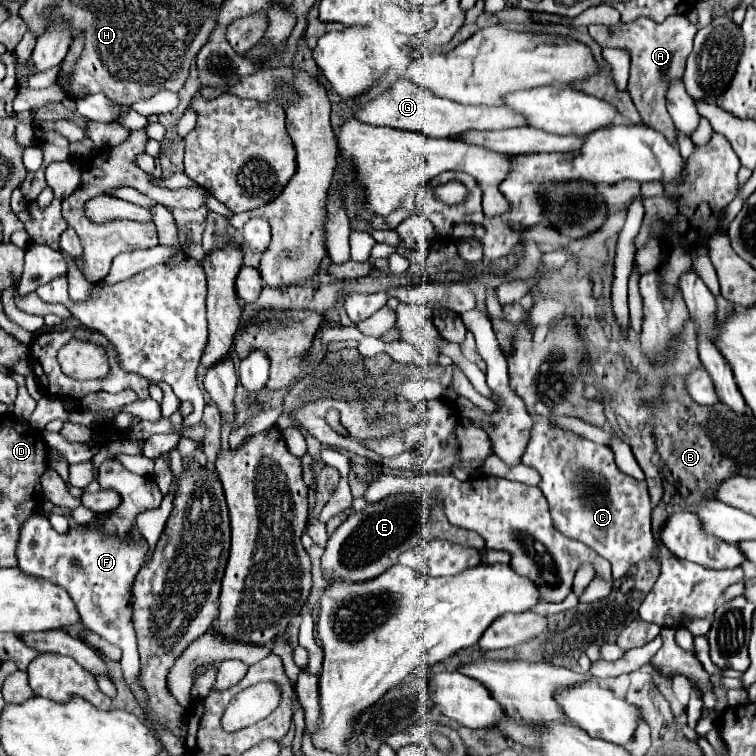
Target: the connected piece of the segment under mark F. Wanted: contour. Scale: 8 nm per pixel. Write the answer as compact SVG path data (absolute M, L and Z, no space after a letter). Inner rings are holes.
M32 515L24 529L20 531L20 545L18 545L18 567L32 575L46 581L52 581L64 587L70 597L74 599L78 613L84 625L98 633L112 645L122 649L122 669L124 679L138 697L140 705L144 705L144 691L138 685L138 649L136 649L136 633L132 627L132 581L148 553L148 545L124 545L120 543L118 535L104 535L100 529L90 527L90 523L78 525L66 533L59 534L50 527L46 515Z

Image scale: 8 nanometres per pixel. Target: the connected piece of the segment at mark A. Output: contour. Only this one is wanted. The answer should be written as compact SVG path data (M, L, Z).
M672 15L662 23L656 23L648 17L640 17L628 25L622 25L622 23L614 27L588 25L588 31L590 31L590 37L600 47L614 47L614 49L618 47L630 53L632 67L630 67L628 93L642 117L642 123L662 133L670 145L678 147L676 127L666 109L666 91L670 81L682 79L684 75L684 65L688 55L692 53L692 41L698 31L698 25L692 25L684 15Z

